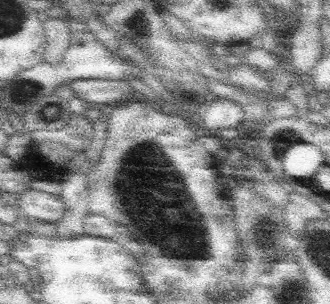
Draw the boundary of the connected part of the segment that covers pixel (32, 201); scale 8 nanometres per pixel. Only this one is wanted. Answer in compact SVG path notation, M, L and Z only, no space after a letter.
M27 189L20 194L17 208L21 218L38 218L45 222L59 222L66 213L66 204L61 197L41 190Z

